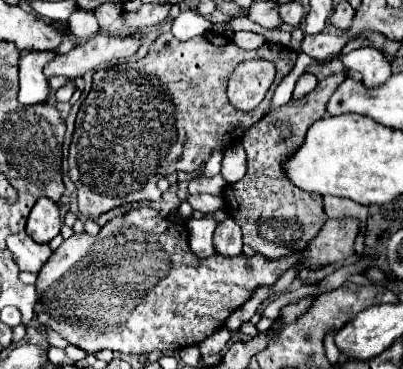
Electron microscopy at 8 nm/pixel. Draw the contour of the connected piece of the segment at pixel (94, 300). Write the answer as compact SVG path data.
M139 207L139 209L133 209L129 211L127 215L123 217L117 217L113 221L109 221L101 233L97 237L91 237L87 233L81 233L81 235L73 235L69 239L65 239L65 243L49 257L49 261L41 267L39 275L37 275L37 283L35 283L35 289L37 289L37 303L35 303L35 315L37 315L37 321L43 323L43 325L49 325L51 329L55 329L63 339L67 339L71 345L83 349L85 353L99 353L103 349L111 349L111 351L121 351L121 353L149 353L149 351L169 351L169 349L183 349L187 345L197 345L201 343L205 337L209 337L211 333L215 333L225 321L227 317L237 309L241 307L249 297L251 293L261 287L261 285L267 285L267 287L273 287L275 281L291 267L295 267L299 261L303 261L307 267L321 267L321 265L331 265L331 263L339 263L343 259L347 259L349 255L355 253L353 245L355 245L355 239L359 235L359 227L361 227L361 221L359 219L353 219L353 217L345 217L345 219L329 219L325 223L325 227L321 229L321 233L309 243L309 247L303 251L301 259L295 259L295 257L283 257L283 259L265 259L263 255L253 255L253 257L247 257L247 255L239 255L239 257L223 257L223 255L213 255L209 259L197 259L193 257L189 245L187 245L187 229L183 225L175 225L175 223L169 223L167 219L161 219L151 207Z

